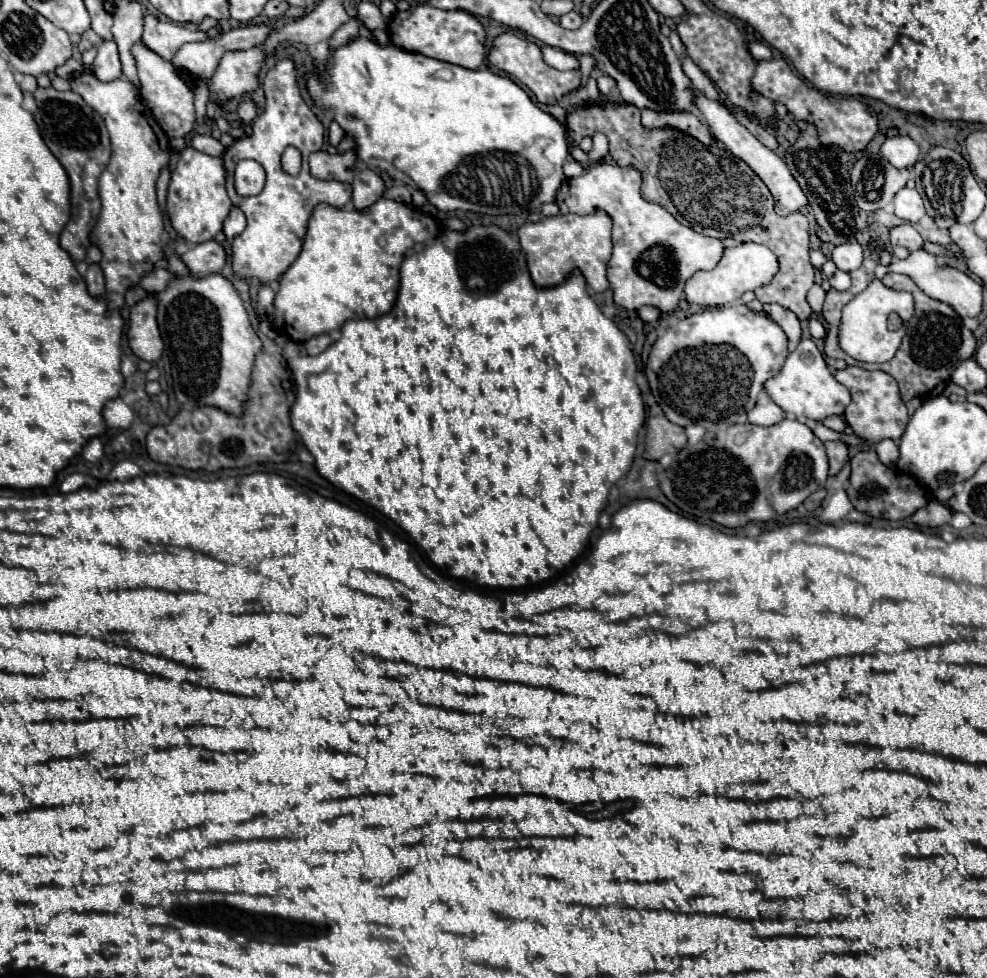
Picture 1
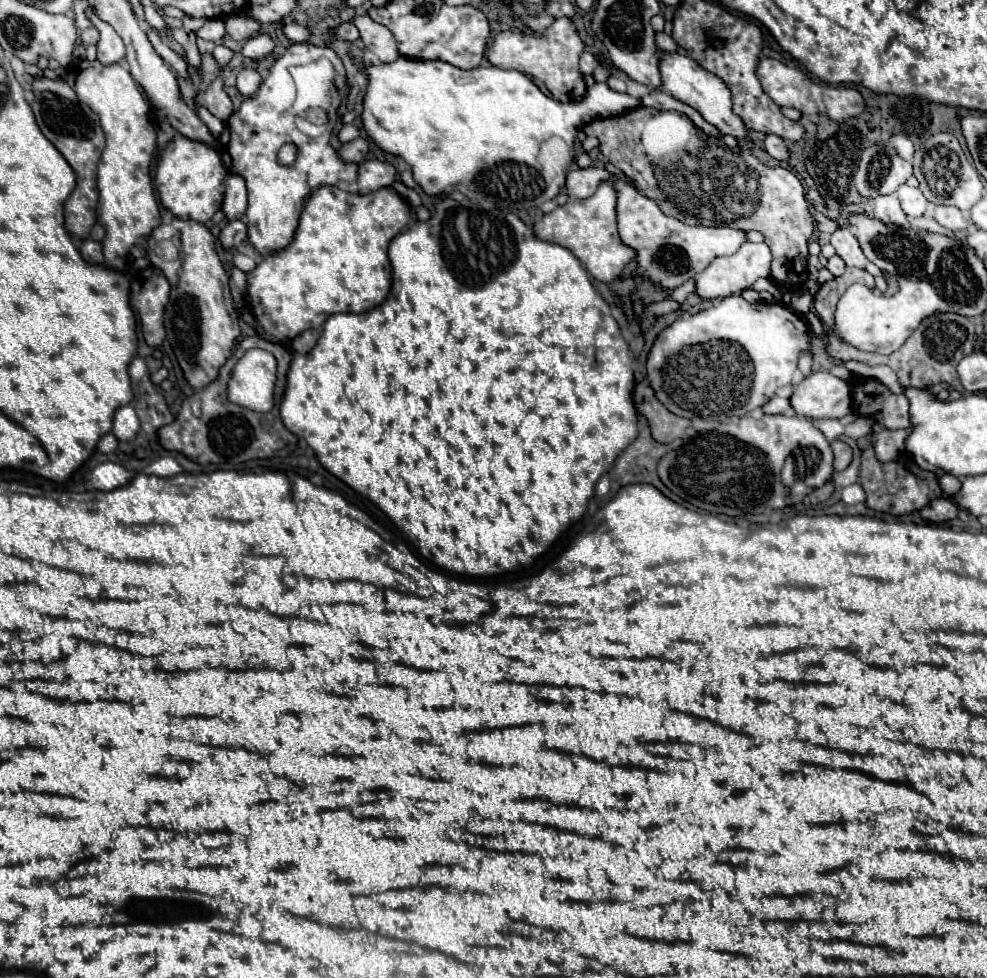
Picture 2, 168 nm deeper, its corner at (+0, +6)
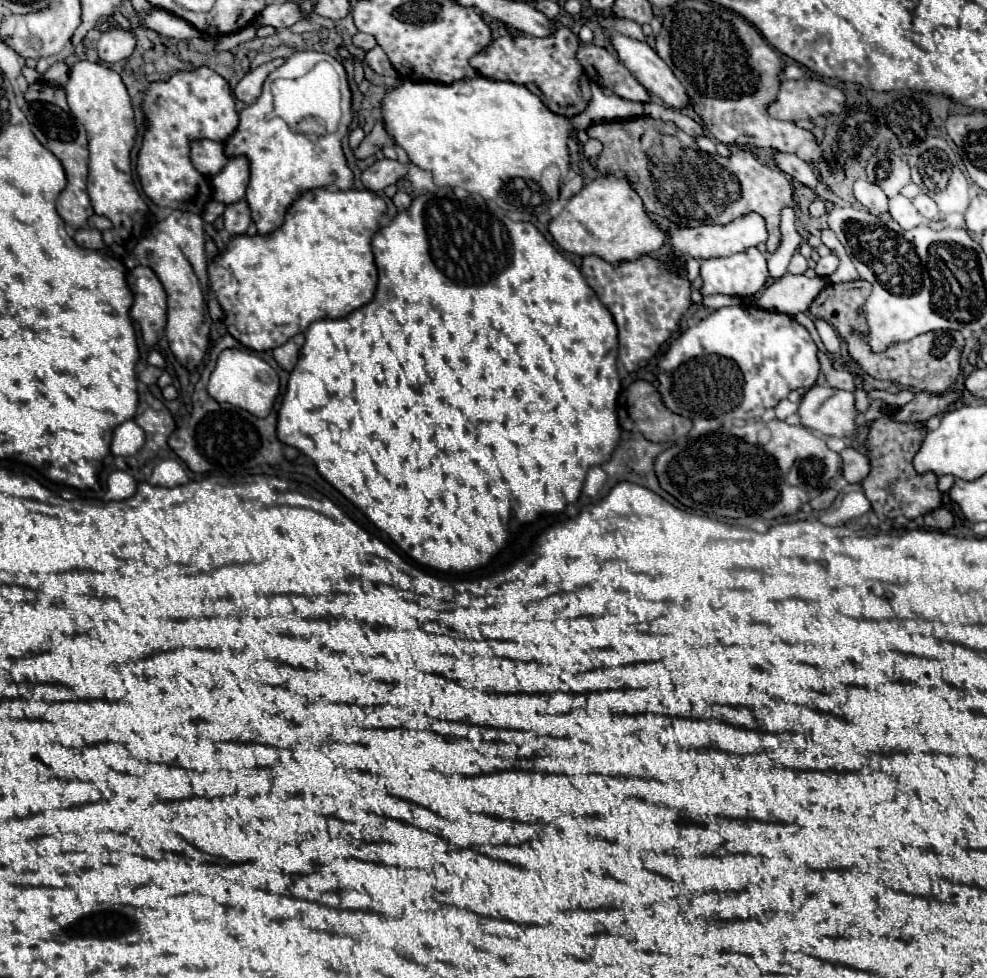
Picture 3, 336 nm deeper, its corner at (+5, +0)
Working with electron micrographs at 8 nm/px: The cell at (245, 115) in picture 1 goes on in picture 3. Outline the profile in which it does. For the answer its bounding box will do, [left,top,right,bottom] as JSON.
[234,60,284,104]

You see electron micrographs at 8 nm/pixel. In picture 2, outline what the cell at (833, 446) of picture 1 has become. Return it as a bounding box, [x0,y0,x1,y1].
[831,440,853,470]

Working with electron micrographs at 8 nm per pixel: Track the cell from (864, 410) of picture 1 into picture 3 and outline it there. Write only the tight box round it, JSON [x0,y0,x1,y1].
[890,392,958,424]

